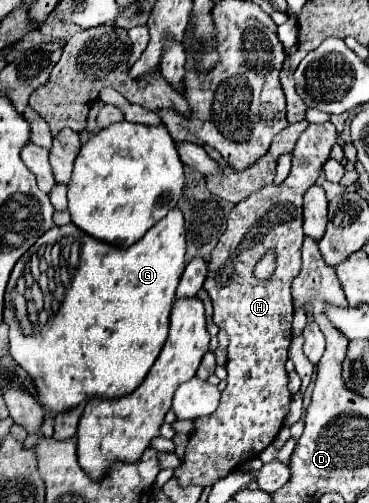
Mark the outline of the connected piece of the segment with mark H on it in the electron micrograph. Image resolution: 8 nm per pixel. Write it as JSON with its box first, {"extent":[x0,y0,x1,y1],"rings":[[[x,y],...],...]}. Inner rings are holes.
{"extent":[175,124,335,486],"rings":[[[309,124],[309,128],[301,134],[295,150],[293,150],[293,166],[289,176],[279,184],[263,186],[261,190],[249,194],[245,200],[237,202],[227,216],[227,230],[219,238],[217,246],[211,252],[211,260],[207,264],[207,280],[203,288],[207,290],[213,302],[213,322],[229,334],[229,360],[227,368],[227,388],[221,394],[219,408],[207,416],[195,420],[195,432],[191,434],[185,460],[179,468],[175,468],[175,478],[187,484],[203,484],[211,486],[219,478],[233,472],[237,466],[247,460],[259,456],[279,434],[283,420],[289,412],[291,392],[287,390],[287,350],[291,344],[291,318],[293,318],[293,302],[291,302],[291,282],[301,272],[301,244],[303,244],[303,228],[301,228],[301,206],[305,192],[315,184],[321,174],[321,166],[329,158],[329,152],[335,144],[335,126],[333,124]],[[263,252],[275,252],[277,268],[269,280],[257,280],[253,276],[253,268],[263,256]]]}

